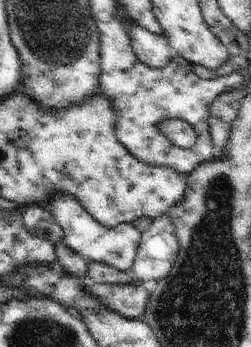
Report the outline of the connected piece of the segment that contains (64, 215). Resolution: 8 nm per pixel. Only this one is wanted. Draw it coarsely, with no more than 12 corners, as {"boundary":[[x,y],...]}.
{"boundary":[[63,190],[35,204],[85,261],[131,269],[142,234],[99,225]]}

